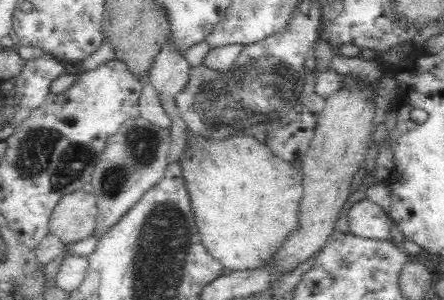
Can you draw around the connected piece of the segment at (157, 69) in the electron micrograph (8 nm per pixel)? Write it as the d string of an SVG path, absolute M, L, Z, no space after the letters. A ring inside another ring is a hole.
M165 42L161 51L156 55L149 73L149 82L155 88L155 94L157 96L171 95L172 97L177 95L188 83L190 67L189 62L179 52L175 52L171 42Z

